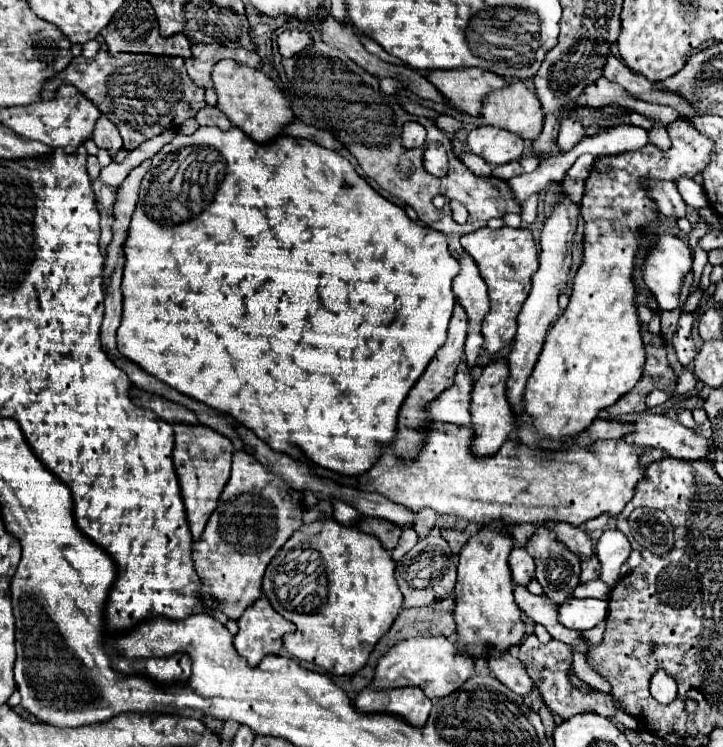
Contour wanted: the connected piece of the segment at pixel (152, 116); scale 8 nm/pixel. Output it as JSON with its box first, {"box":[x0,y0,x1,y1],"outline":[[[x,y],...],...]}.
{"box":[43,49,205,151],"outline":[[[105,49],[89,61],[73,59],[67,71],[61,71],[45,83],[43,99],[53,99],[61,85],[75,85],[91,99],[105,117],[115,123],[123,137],[125,149],[133,151],[143,141],[161,135],[165,129],[177,129],[185,119],[195,117],[205,103],[205,91],[199,89],[187,75],[181,57],[155,57],[119,53],[109,55]]]}

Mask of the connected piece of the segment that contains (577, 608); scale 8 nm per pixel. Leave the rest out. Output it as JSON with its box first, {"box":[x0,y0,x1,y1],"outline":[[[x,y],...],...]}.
{"box":[559,599,607,631],"outline":[[[567,599],[559,607],[559,621],[567,629],[587,631],[607,617],[607,601],[601,599]]]}

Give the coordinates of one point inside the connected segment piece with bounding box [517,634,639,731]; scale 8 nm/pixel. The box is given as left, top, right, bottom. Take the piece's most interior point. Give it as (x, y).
(548, 665)

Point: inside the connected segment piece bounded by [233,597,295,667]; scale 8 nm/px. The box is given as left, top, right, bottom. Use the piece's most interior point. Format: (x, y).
(261, 629)

